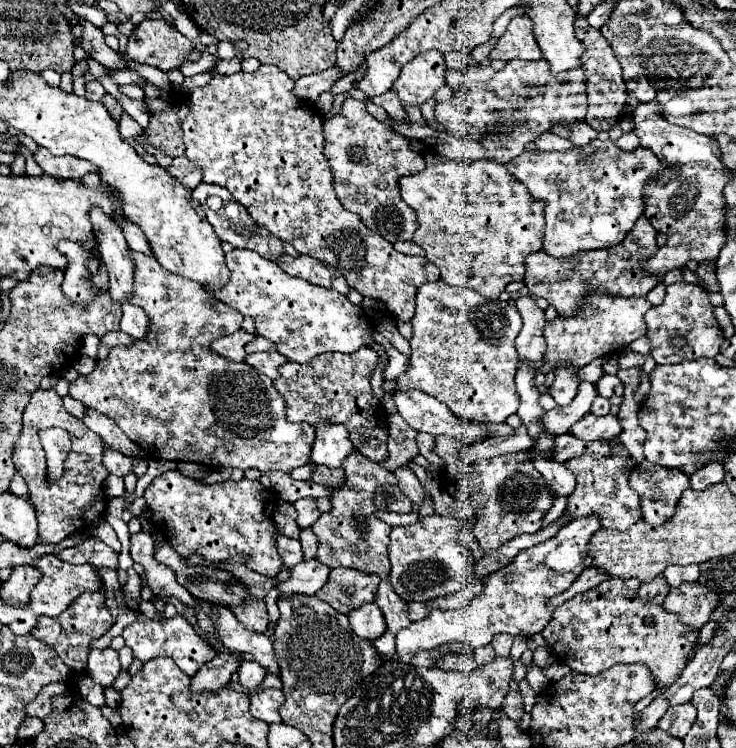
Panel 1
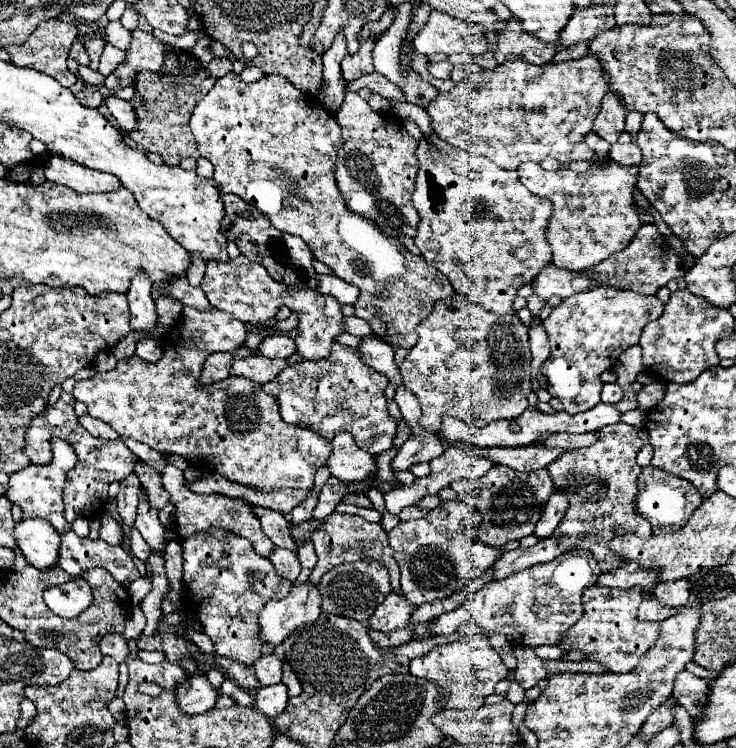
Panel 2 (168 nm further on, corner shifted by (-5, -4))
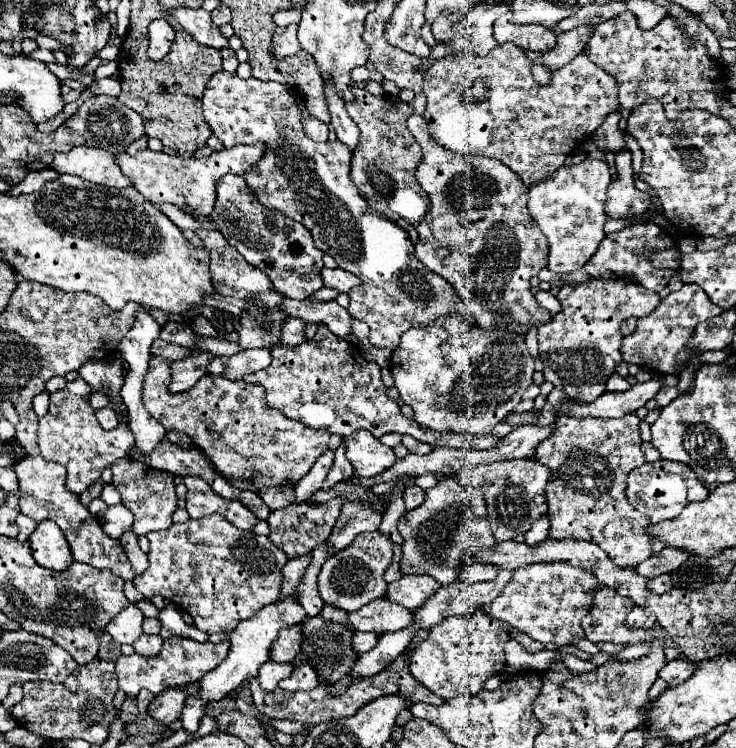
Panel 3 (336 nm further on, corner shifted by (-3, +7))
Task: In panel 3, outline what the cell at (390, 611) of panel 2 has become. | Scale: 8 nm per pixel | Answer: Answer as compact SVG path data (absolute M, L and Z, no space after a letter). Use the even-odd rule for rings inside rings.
M403 576L397 582L391 582L387 586L385 598L401 604L403 608L415 610L419 608L435 590L439 588L439 584L431 578L431 576Z

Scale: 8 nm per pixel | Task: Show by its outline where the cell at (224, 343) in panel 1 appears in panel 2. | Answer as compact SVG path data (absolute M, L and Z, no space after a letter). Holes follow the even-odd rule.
M239 347L233 353L211 353L205 363L203 363L203 371L201 371L201 383L217 383L229 377L229 367L233 363L233 359L241 359L241 357L249 357L253 355L249 349Z

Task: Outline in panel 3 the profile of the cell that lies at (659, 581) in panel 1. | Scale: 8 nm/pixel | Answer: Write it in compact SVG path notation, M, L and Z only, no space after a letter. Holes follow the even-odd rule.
M635 606L631 610L631 614L627 616L627 626L633 626L633 628L653 628L655 624L657 624L655 616L643 612L643 608L639 608L639 606Z

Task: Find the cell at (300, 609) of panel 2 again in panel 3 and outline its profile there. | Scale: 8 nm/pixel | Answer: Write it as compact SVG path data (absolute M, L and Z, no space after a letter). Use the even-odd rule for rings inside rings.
M293 594L293 596L287 596L287 598L275 602L275 604L267 606L267 608L261 608L249 620L239 622L237 628L229 634L231 648L229 648L227 658L215 670L211 670L209 674L205 674L201 678L201 682L199 682L201 692L197 696L189 696L189 700L185 702L185 708L183 708L183 714L181 714L183 728L189 730L189 732L195 732L199 728L199 720L205 716L205 704L209 700L221 700L229 692L237 690L247 678L257 676L261 664L265 664L269 660L269 650L271 650L271 644L277 638L279 630L299 624L301 620L305 620L305 616L307 614L303 612L303 608L299 608L299 600L295 600L295 594Z

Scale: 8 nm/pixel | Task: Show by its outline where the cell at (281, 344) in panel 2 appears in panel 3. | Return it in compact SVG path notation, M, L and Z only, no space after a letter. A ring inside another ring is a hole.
M287 318L281 328L281 344L299 346L305 340L305 322L301 318Z

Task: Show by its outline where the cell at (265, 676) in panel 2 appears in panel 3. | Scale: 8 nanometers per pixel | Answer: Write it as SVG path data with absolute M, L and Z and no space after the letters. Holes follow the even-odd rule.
M299 626L285 628L279 632L275 644L271 646L271 660L275 662L291 662L299 654L301 646L301 630Z

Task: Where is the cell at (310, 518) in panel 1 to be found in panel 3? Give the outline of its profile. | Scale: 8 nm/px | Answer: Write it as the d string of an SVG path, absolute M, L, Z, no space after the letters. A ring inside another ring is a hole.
M341 444L337 450L335 450L335 460L333 460L333 466L323 482L321 488L333 488L339 480L347 480L353 476L353 470L351 470L351 464L349 460L345 458L345 446Z

